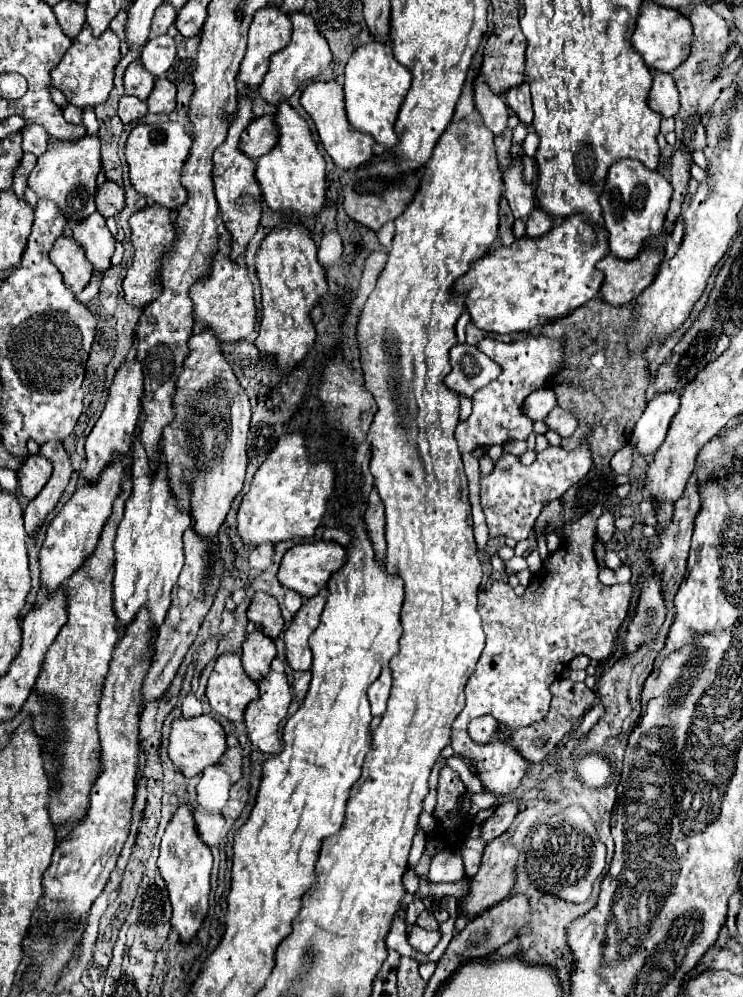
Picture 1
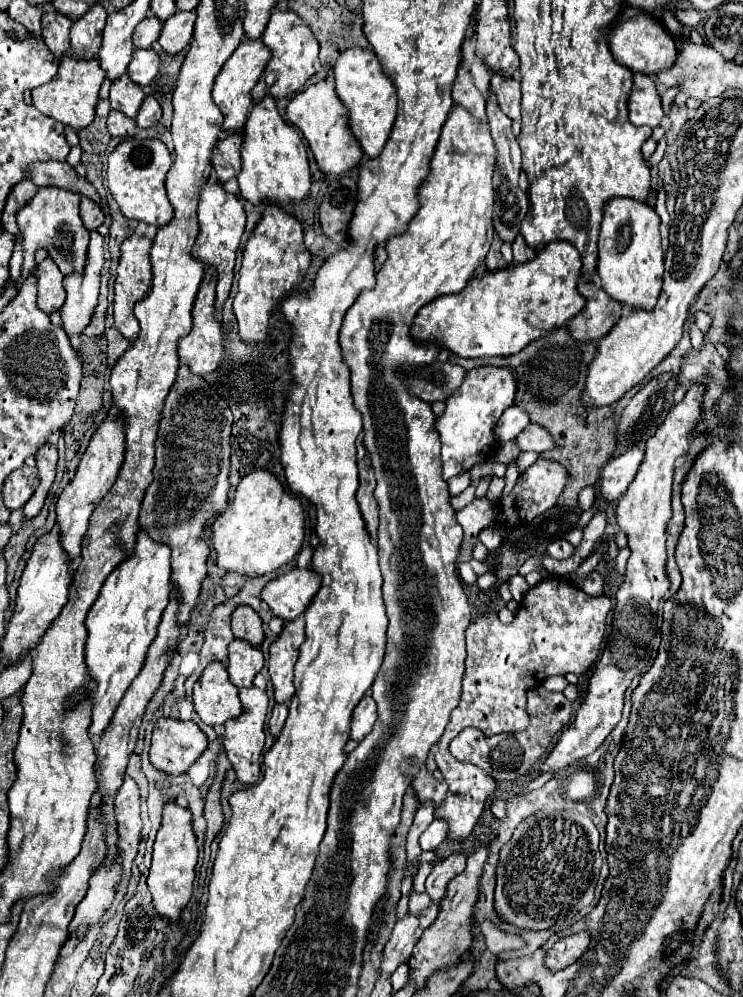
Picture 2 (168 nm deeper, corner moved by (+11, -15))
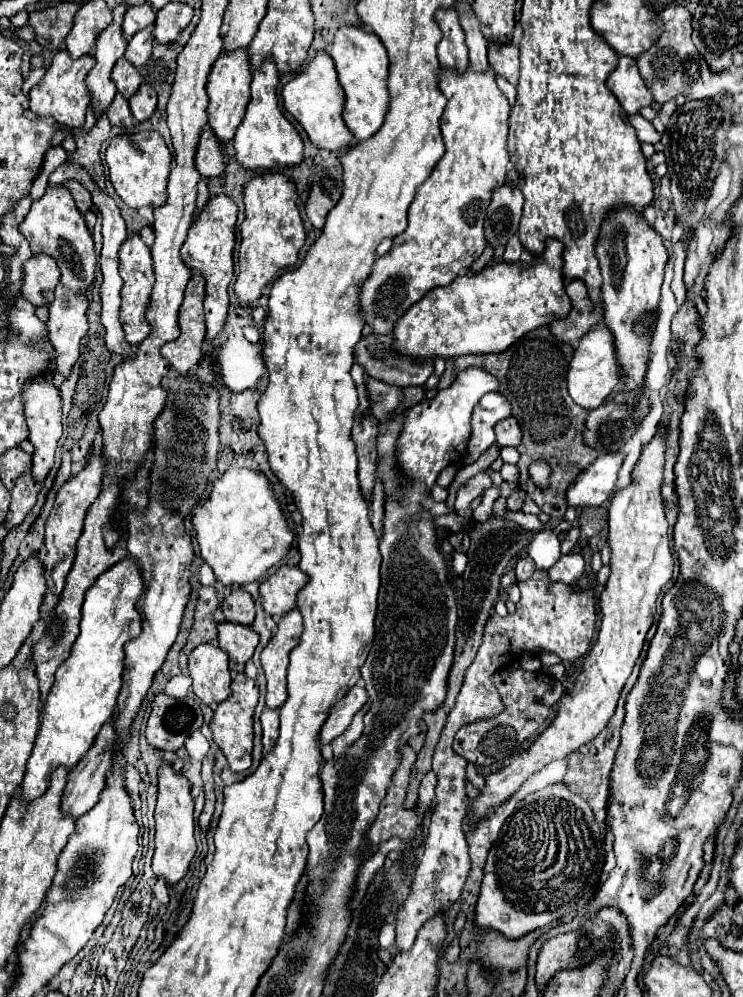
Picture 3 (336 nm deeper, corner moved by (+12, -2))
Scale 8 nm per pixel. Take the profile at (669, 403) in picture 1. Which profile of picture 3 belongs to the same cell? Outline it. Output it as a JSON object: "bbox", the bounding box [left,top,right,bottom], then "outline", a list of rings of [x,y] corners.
{"bbox":[567,452,623,506],"outline":[[[611,452],[599,456],[591,466],[581,470],[567,490],[567,506],[601,506],[613,492],[617,472],[623,464],[623,454]]]}

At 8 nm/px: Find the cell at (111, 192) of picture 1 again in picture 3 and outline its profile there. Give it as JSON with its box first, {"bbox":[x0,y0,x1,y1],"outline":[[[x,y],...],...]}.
{"bbox":[63,182,91,214],"outline":[[[63,182],[63,186],[71,192],[71,196],[73,196],[73,200],[75,200],[75,204],[77,204],[77,208],[79,208],[79,212],[81,214],[85,214],[87,210],[91,210],[91,194],[89,194],[89,190],[81,184],[81,182]]]}

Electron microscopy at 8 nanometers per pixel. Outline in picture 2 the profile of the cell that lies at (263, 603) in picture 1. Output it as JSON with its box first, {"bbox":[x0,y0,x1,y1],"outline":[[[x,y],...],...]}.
{"bbox":[232,605,264,647],"outline":[[[240,605],[232,613],[232,633],[236,639],[244,639],[250,645],[260,647],[264,641],[264,629],[262,629],[260,615],[252,607]]]}

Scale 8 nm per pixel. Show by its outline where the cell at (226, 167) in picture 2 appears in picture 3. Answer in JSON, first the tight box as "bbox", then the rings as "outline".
{"bbox":[195,126,225,178],"outline":[[[203,126],[201,136],[199,136],[199,144],[197,144],[197,154],[195,154],[195,168],[197,168],[197,172],[201,176],[205,176],[205,178],[219,176],[225,170],[223,156],[225,156],[225,152],[217,144],[217,140],[213,138],[211,128]]]}

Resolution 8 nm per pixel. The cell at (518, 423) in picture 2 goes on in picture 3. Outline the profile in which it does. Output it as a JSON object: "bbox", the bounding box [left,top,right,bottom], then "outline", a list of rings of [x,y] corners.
{"bbox":[465,394,511,464],"outline":[[[485,394],[479,400],[479,406],[475,406],[471,414],[471,442],[467,444],[467,456],[465,464],[473,464],[481,452],[491,448],[495,444],[495,422],[511,416],[511,406],[509,402],[499,394]]]}

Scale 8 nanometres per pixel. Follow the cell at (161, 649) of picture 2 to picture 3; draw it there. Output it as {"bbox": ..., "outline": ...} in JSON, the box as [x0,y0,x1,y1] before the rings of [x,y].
{"bbox":[61,720,115,818],"outline":[[[109,720],[103,730],[99,732],[95,744],[91,746],[89,754],[69,772],[69,778],[67,778],[67,786],[63,790],[63,796],[61,796],[61,812],[63,816],[71,816],[71,818],[79,818],[83,814],[87,814],[95,804],[97,804],[97,798],[105,786],[105,774],[111,766],[111,760],[113,760],[113,754],[111,754],[111,746],[115,742],[115,730],[113,728],[113,720]]]}

